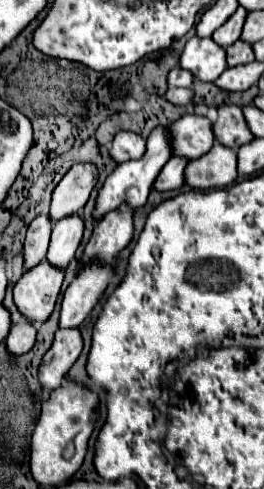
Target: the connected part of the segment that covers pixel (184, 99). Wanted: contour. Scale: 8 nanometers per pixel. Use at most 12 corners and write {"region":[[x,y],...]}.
{"region":[[167,89],[165,99],[173,105],[189,105],[191,89]]}

